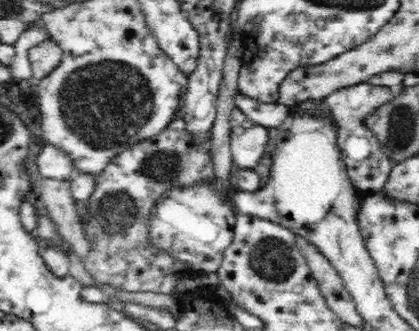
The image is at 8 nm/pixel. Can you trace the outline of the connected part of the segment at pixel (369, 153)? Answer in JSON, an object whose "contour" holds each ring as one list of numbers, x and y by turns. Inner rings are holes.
{"contour":[[368,84,345,85,330,92,329,96,321,98,307,98,288,107,289,115,324,120,333,130,336,143,341,151,340,158,344,162,346,173,351,185,361,193,374,193,387,182,387,176,392,168,393,161,381,152,381,145,377,137,362,123,369,112,374,112,381,99,389,100,393,96,393,88]]}

